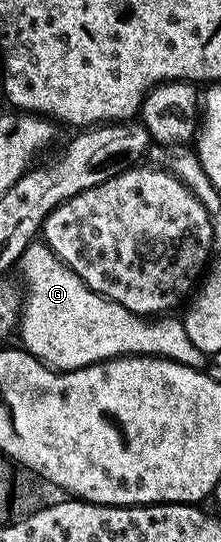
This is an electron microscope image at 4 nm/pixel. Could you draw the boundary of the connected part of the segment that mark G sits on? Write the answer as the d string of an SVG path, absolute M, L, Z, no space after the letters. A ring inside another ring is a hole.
M35 242L26 247L20 261L21 268L22 280L26 283L26 305L23 308L21 305L20 315L16 320L16 336L18 332L22 339L19 340L21 347L41 360L47 368L67 372L89 364L99 364L101 360L113 360L116 356L160 356L187 364L190 368L203 367L204 353L192 346L192 338L188 338L181 319L158 318L153 322L144 322L143 317L120 310L118 305L90 289L45 242Z

